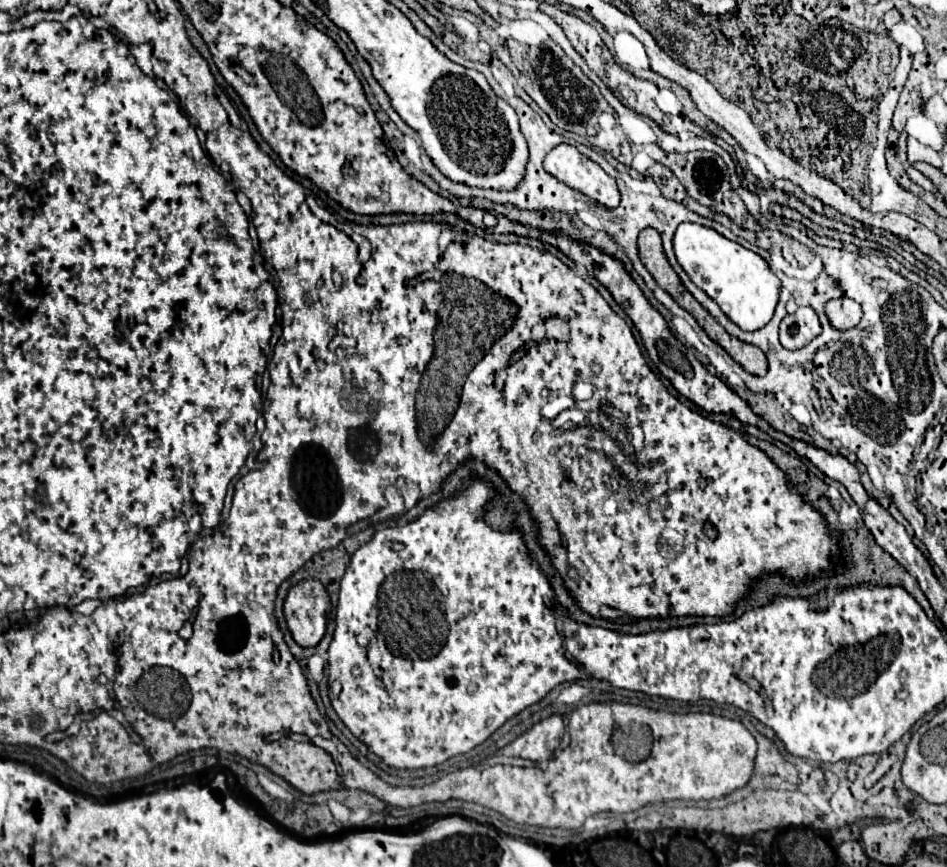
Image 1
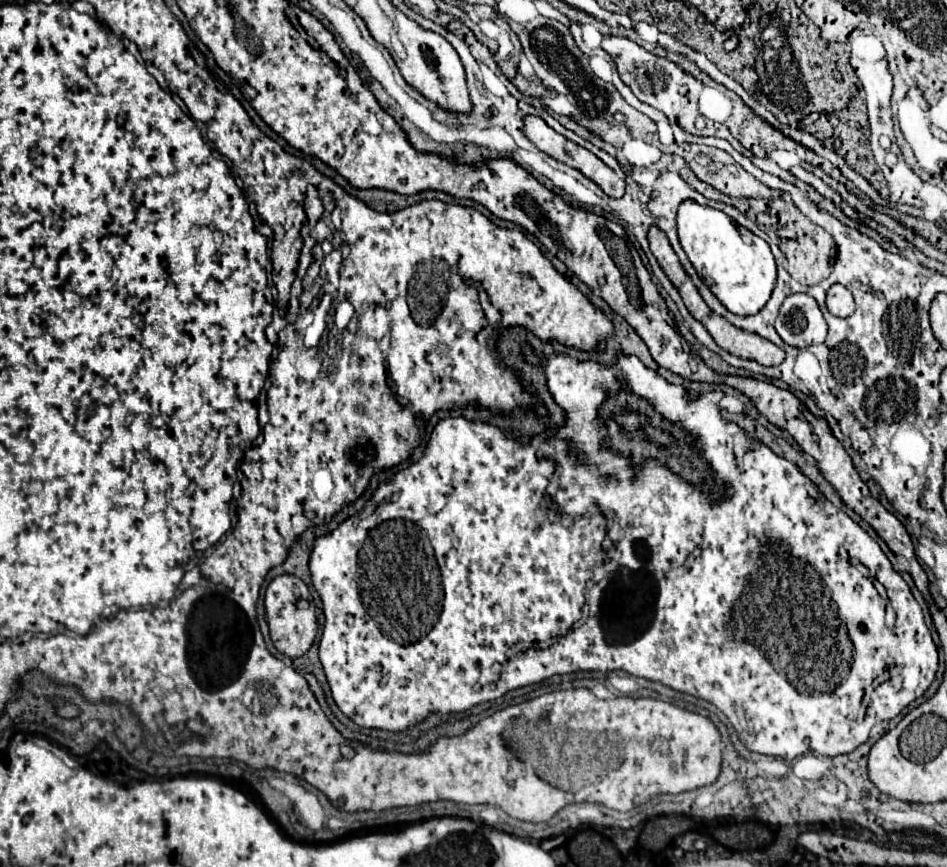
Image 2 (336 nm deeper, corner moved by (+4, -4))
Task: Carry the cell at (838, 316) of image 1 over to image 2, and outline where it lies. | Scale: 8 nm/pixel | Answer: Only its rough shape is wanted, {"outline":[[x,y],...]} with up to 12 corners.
{"outline":[[843,284],[827,292],[827,308],[839,318],[855,310],[851,292]]}

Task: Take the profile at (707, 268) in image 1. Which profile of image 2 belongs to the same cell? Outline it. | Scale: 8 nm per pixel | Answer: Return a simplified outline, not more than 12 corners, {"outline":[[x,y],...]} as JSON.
{"outline":[[681,202],[681,246],[739,316],[777,280],[769,244],[725,212]]}

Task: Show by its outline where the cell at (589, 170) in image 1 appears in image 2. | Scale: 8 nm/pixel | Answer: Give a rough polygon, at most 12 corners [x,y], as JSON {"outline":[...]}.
{"outline":[[525,116],[527,136],[541,152],[577,168],[607,196],[625,182],[603,160],[567,140],[539,116]]}

